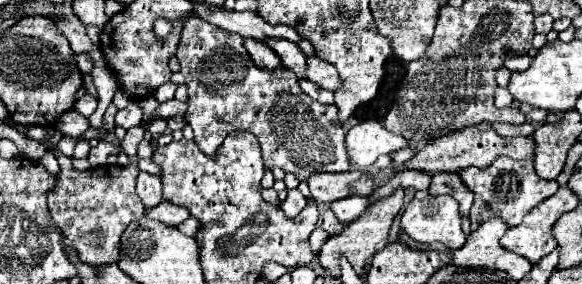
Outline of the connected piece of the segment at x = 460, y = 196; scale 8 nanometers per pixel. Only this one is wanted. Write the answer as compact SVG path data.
M438 172L438 174L434 174L428 192L432 196L442 196L442 194L452 196L460 204L462 218L468 218L470 216L474 194L458 180L458 174L450 174L450 172Z

